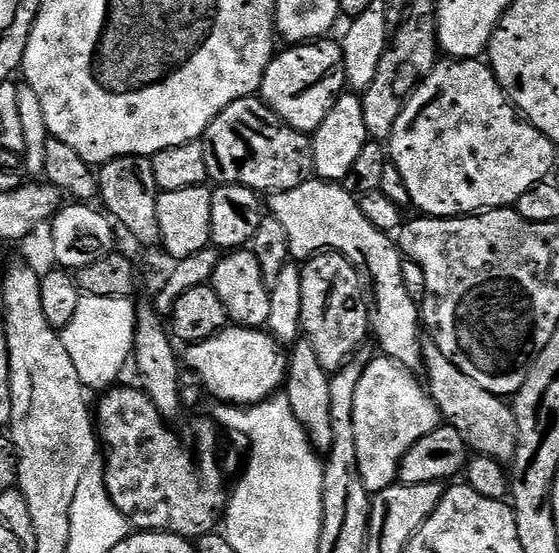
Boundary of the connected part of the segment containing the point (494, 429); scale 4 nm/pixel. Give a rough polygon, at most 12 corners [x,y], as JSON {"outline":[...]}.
{"outline":[[423,343],[429,396],[479,455],[511,463],[518,422],[483,390]]}

